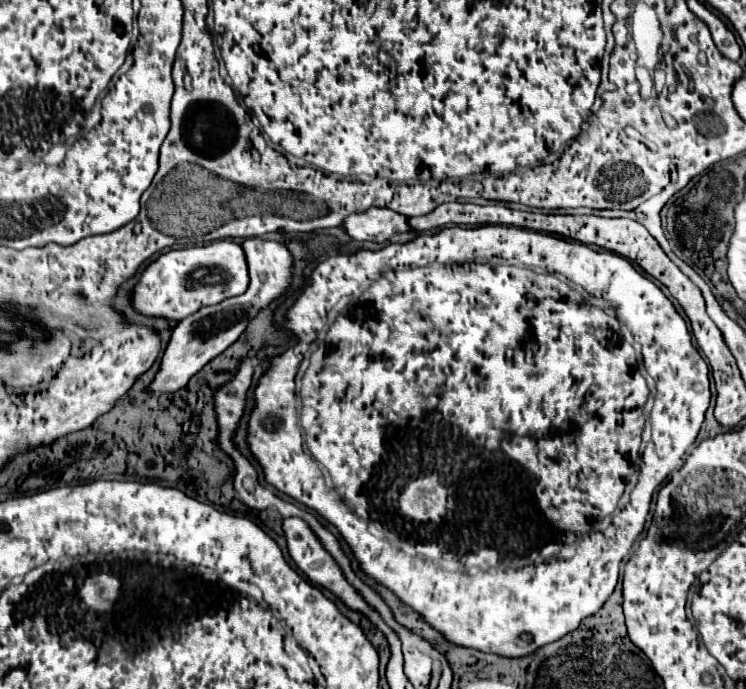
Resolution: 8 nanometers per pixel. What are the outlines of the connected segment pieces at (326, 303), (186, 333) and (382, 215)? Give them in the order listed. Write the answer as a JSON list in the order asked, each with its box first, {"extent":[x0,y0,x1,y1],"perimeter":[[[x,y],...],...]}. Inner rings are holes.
[{"extent":[248,224,710,657],"perimeter":[[[491,224],[491,225],[481,225],[481,226],[476,226],[476,227],[475,227],[475,226],[474,226],[474,227],[458,227],[458,226],[452,226],[452,227],[444,227],[444,228],[443,228],[443,229],[441,229],[441,231],[440,231],[440,233],[438,233],[438,235],[430,235],[430,234],[420,234],[420,235],[418,235],[418,236],[417,236],[417,237],[416,237],[416,238],[415,238],[415,239],[414,239],[414,240],[413,240],[413,241],[410,241],[410,242],[408,242],[408,243],[405,243],[405,244],[390,244],[390,245],[388,245],[388,246],[387,246],[387,247],[385,247],[385,248],[383,248],[383,249],[381,249],[381,250],[378,250],[378,251],[371,251],[371,250],[365,250],[365,249],[360,249],[360,250],[359,250],[359,251],[357,251],[357,252],[355,252],[355,253],[354,253],[354,254],[351,254],[351,255],[337,255],[337,256],[333,256],[333,257],[330,257],[330,258],[328,258],[328,259],[326,259],[326,260],[325,260],[325,261],[323,261],[323,262],[322,262],[322,263],[320,263],[320,264],[318,264],[318,269],[316,269],[316,271],[314,271],[314,273],[312,273],[312,277],[310,277],[310,279],[312,279],[312,283],[310,283],[310,285],[308,285],[308,287],[306,287],[306,289],[304,289],[304,293],[302,293],[302,295],[300,295],[300,297],[298,297],[298,301],[296,301],[296,303],[294,303],[294,307],[290,307],[290,309],[288,309],[288,321],[286,321],[286,323],[284,323],[284,327],[286,327],[286,329],[290,329],[290,331],[292,331],[292,333],[296,333],[296,335],[298,335],[298,339],[300,339],[300,343],[298,343],[298,345],[296,345],[296,347],[292,347],[292,349],[288,349],[288,351],[286,351],[286,353],[284,353],[284,355],[280,355],[280,357],[276,357],[276,359],[274,359],[274,361],[272,361],[272,369],[270,369],[270,371],[268,371],[268,373],[266,373],[266,375],[264,375],[264,377],[262,377],[262,379],[260,379],[260,383],[258,383],[258,385],[256,385],[256,387],[254,387],[254,399],[256,399],[256,407],[254,407],[254,411],[252,411],[252,415],[250,415],[250,427],[248,427],[248,443],[250,443],[250,449],[252,449],[252,453],[254,453],[254,457],[256,457],[256,459],[258,459],[258,463],[260,463],[260,465],[262,465],[262,469],[264,469],[264,475],[266,475],[266,481],[268,481],[268,483],[270,483],[270,485],[274,485],[274,487],[276,487],[276,489],[278,489],[278,491],[282,491],[282,493],[286,493],[286,495],[290,495],[290,497],[292,497],[292,499],[296,499],[296,501],[300,501],[300,503],[302,503],[302,505],[306,505],[306,507],[310,507],[310,509],[316,509],[316,511],[318,511],[318,513],[320,513],[320,515],[324,515],[324,517],[326,517],[326,519],[328,519],[328,521],[330,521],[330,523],[332,523],[332,525],[336,525],[336,529],[338,529],[338,531],[340,531],[340,533],[342,533],[342,537],[344,537],[344,539],[346,539],[346,543],[348,543],[348,545],[350,545],[350,547],[352,547],[352,551],[354,551],[354,555],[356,555],[356,559],[358,559],[358,561],[360,561],[360,567],[362,567],[362,571],[364,571],[364,573],[366,573],[366,575],[370,575],[370,577],[374,577],[374,579],[376,579],[376,581],[378,581],[378,583],[382,583],[382,585],[386,585],[386,587],[388,587],[388,589],[392,589],[392,591],[394,591],[394,593],[396,593],[396,595],[398,595],[398,597],[400,597],[400,599],[402,599],[402,601],[404,601],[404,603],[406,603],[406,605],[410,605],[410,607],[412,607],[412,609],[416,609],[416,611],[418,611],[418,613],[420,613],[420,615],[422,615],[422,617],[424,617],[424,621],[426,621],[426,623],[430,623],[430,625],[432,625],[432,627],[434,627],[434,629],[438,629],[438,631],[440,631],[440,633],[442,633],[442,635],[444,635],[444,637],[446,637],[446,639],[448,639],[448,641],[450,641],[450,643],[456,643],[456,645],[462,645],[462,647],[472,647],[472,649],[478,649],[478,651],[484,651],[484,653],[496,653],[496,655],[504,655],[504,657],[522,657],[522,655],[528,655],[528,653],[532,653],[532,651],[536,651],[536,649],[538,649],[538,647],[542,647],[542,645],[546,645],[546,643],[552,643],[552,641],[556,641],[556,639],[560,639],[560,637],[564,637],[564,635],[566,635],[566,633],[570,633],[570,631],[574,631],[574,629],[576,629],[576,627],[578,627],[578,625],[580,625],[580,621],[582,621],[582,619],[586,619],[586,617],[590,617],[590,615],[594,615],[594,613],[596,613],[596,611],[598,611],[598,609],[600,609],[600,607],[602,607],[602,605],[604,605],[604,601],[606,601],[606,599],[608,599],[608,597],[610,597],[610,595],[612,595],[612,591],[614,591],[614,587],[616,587],[616,583],[618,583],[618,567],[620,567],[620,561],[622,561],[622,559],[624,559],[624,557],[626,557],[626,555],[628,555],[628,551],[630,551],[630,547],[632,547],[632,545],[634,545],[634,541],[636,541],[636,537],[638,537],[638,535],[640,535],[640,531],[642,531],[642,529],[644,529],[644,523],[646,523],[646,517],[648,517],[648,511],[650,511],[650,501],[652,501],[652,495],[654,495],[654,489],[656,489],[656,487],[658,487],[658,485],[662,485],[662,483],[664,483],[664,481],[666,481],[666,479],[668,479],[668,477],[670,477],[670,475],[672,475],[672,473],[674,473],[674,471],[676,471],[676,469],[678,469],[678,467],[680,467],[680,465],[682,465],[682,459],[684,459],[684,455],[686,455],[686,451],[688,451],[688,447],[690,447],[690,445],[692,445],[692,443],[694,443],[694,439],[696,439],[696,435],[698,435],[698,431],[700,431],[700,425],[702,425],[702,421],[704,421],[704,413],[706,413],[706,409],[708,409],[708,403],[710,403],[710,380],[709,380],[709,376],[708,376],[708,375],[709,375],[709,371],[710,371],[710,369],[709,369],[709,366],[708,366],[708,364],[707,364],[707,363],[706,363],[706,361],[704,361],[704,357],[702,357],[702,355],[700,355],[700,353],[698,353],[698,349],[696,349],[696,347],[694,347],[694,343],[692,343],[692,335],[690,335],[690,331],[688,331],[688,327],[686,327],[686,321],[684,321],[684,317],[680,317],[680,315],[678,315],[678,311],[676,311],[676,307],[674,307],[674,305],[672,305],[672,301],[670,301],[670,299],[668,299],[668,297],[666,297],[666,295],[664,295],[664,293],[662,293],[662,291],[660,291],[660,287],[658,287],[658,285],[656,285],[656,283],[652,283],[652,281],[650,281],[650,279],[646,279],[646,277],[644,277],[644,275],[642,275],[642,273],[638,273],[638,271],[636,271],[636,269],[634,269],[634,267],[632,267],[632,263],[630,263],[630,261],[628,261],[628,259],[626,259],[626,257],[620,257],[620,255],[614,255],[614,253],[608,253],[608,251],[594,251],[594,249],[590,249],[590,247],[586,247],[586,245],[580,245],[580,243],[574,243],[574,241],[566,241],[566,239],[560,239],[560,237],[554,237],[554,235],[544,235],[544,233],[534,233],[534,231],[530,231],[530,230],[529,230],[529,229],[522,229],[522,228],[519,228],[519,227],[502,227],[502,225],[492,225],[492,224]],[[416,245],[420,245],[420,247],[422,247],[422,253],[420,253],[420,255],[416,255],[416,253],[414,253],[414,251],[416,251],[416,249],[414,249],[414,247],[416,247]],[[378,275],[382,275],[382,277],[380,277],[380,279],[378,279],[378,281],[374,281],[374,283],[372,283],[372,285],[370,285],[370,287],[368,287],[368,291],[364,291],[364,293],[362,293],[362,297],[360,297],[360,303],[358,303],[358,305],[354,305],[354,307],[352,307],[352,309],[350,309],[350,311],[346,311],[346,313],[344,313],[344,315],[340,315],[340,317],[338,317],[338,321],[336,321],[336,323],[334,323],[334,325],[332,325],[332,327],[330,327],[330,331],[328,331],[328,335],[326,335],[326,341],[322,341],[322,343],[320,343],[320,345],[322,345],[322,347],[320,347],[320,349],[318,349],[318,351],[314,351],[314,353],[312,353],[312,357],[310,357],[310,361],[312,361],[312,363],[310,363],[310,367],[308,367],[308,371],[306,371],[306,375],[304,375],[304,381],[302,381],[302,383],[304,383],[304,387],[302,387],[302,391],[300,391],[300,395],[302,395],[302,401],[304,401],[304,405],[302,405],[302,411],[300,411],[300,415],[298,415],[298,407],[300,407],[300,395],[298,395],[298,393],[296,393],[296,381],[294,381],[294,379],[296,379],[296,373],[298,373],[298,367],[300,367],[300,363],[302,363],[302,359],[304,359],[304,355],[306,355],[306,353],[308,353],[308,351],[310,351],[310,345],[312,345],[312,343],[316,343],[316,339],[318,339],[318,331],[324,331],[324,329],[326,329],[326,327],[328,327],[328,311],[330,311],[330,309],[332,309],[332,307],[334,307],[334,305],[336,305],[336,303],[338,303],[338,299],[340,299],[340,297],[344,297],[344,295],[352,295],[352,293],[354,293],[354,291],[358,291],[358,289],[360,289],[360,285],[362,285],[362,283],[364,283],[364,279],[374,279],[374,277],[378,277]],[[592,295],[594,295],[594,297],[598,297],[598,299],[604,299],[604,301],[605,301],[605,306],[604,306],[604,309],[600,309],[600,307],[596,307],[596,305],[592,305],[592,303],[590,303],[590,297],[592,297]],[[626,325],[628,325],[628,329],[630,329],[630,333],[632,333],[632,337],[634,337],[634,339],[632,339],[632,337],[628,337],[628,335],[626,335],[626,331],[628,331],[628,329],[626,329]],[[634,341],[636,341],[636,343],[640,343],[640,345],[642,345],[642,361],[644,361],[644,365],[646,365],[646,371],[648,371],[648,373],[650,373],[650,375],[652,375],[652,377],[654,377],[654,379],[656,379],[656,389],[658,389],[658,393],[656,393],[656,396],[655,396],[655,398],[654,398],[654,407],[652,407],[652,411],[650,411],[650,417],[649,417],[649,420],[646,420],[646,423],[645,423],[645,425],[644,425],[644,415],[642,415],[642,405],[644,405],[644,403],[646,403],[646,399],[648,399],[648,387],[646,387],[646,381],[644,381],[644,377],[642,377],[642,375],[640,375],[640,371],[638,371],[638,359],[636,359],[636,349],[634,349],[634,345],[636,345],[636,343],[634,343]],[[302,429],[304,429],[304,435],[306,435],[306,441],[308,441],[308,449],[310,449],[310,453],[311,453],[311,455],[310,455],[310,453],[306,453],[306,451],[304,451],[304,445],[302,445],[302,443],[304,443],[304,441],[302,441]],[[314,458],[315,458],[315,459],[316,459],[316,460],[318,460],[318,461],[319,461],[319,463],[321,463],[321,464],[322,464],[322,466],[324,466],[324,467],[325,467],[325,468],[326,468],[326,469],[327,469],[327,470],[328,470],[328,473],[330,473],[330,475],[332,475],[332,481],[334,481],[334,487],[336,487],[336,491],[338,491],[338,493],[340,493],[340,495],[342,495],[342,499],[344,499],[344,501],[340,501],[340,495],[338,495],[338,493],[336,493],[336,491],[334,491],[334,489],[330,489],[330,487],[328,487],[328,485],[326,485],[326,483],[324,483],[324,475],[323,475],[323,474],[322,474],[322,471],[321,471],[321,468],[320,468],[320,466],[319,466],[319,464],[318,464],[318,463],[317,463],[317,462],[316,462],[316,461],[314,461]],[[634,471],[638,471],[638,472],[639,472],[639,476],[638,476],[638,483],[637,483],[637,484],[636,484],[636,485],[634,485],[634,489],[632,489],[632,491],[630,491],[630,498],[629,498],[629,500],[628,500],[628,502],[627,502],[627,503],[626,503],[626,505],[625,505],[625,506],[624,506],[624,507],[620,507],[620,506],[619,506],[619,505],[618,505],[618,504],[619,504],[619,501],[620,501],[620,498],[621,498],[621,496],[622,496],[622,493],[624,493],[624,492],[625,492],[625,489],[626,489],[626,486],[627,486],[627,485],[628,485],[628,482],[629,482],[629,481],[630,481],[630,475],[632,475],[632,474],[633,474],[633,473],[634,473]],[[394,513],[401,513],[401,514],[402,514],[402,515],[404,515],[404,516],[405,516],[405,517],[407,517],[407,518],[408,518],[408,521],[410,521],[410,537],[406,537],[406,541],[404,541],[404,543],[412,543],[412,547],[428,547],[428,549],[430,549],[430,547],[432,547],[432,545],[434,545],[434,547],[436,547],[436,555],[434,555],[434,557],[428,557],[428,555],[408,555],[408,553],[404,553],[404,549],[402,549],[402,536],[401,536],[401,535],[399,535],[399,534],[398,534],[398,535],[397,535],[397,534],[396,534],[396,532],[395,532],[395,531],[394,531],[394,530],[393,530],[393,529],[392,529],[392,528],[391,528],[391,529],[390,529],[390,525],[394,525],[394,521],[398,521],[398,515],[394,515]],[[360,517],[362,517],[362,519],[364,519],[364,521],[367,521],[367,523],[368,523],[368,524],[371,524],[371,523],[374,523],[374,525],[376,525],[376,529],[374,529],[374,531],[373,531],[373,529],[372,529],[372,531],[371,531],[371,533],[370,533],[370,531],[368,531],[368,525],[366,525],[366,523],[364,523],[364,521],[362,521],[362,519],[360,519]],[[488,521],[490,521],[490,545],[486,545],[486,525],[488,525]],[[432,525],[434,525],[434,529],[436,529],[436,531],[438,531],[438,527],[440,527],[440,529],[442,529],[442,533],[444,533],[444,535],[438,535],[438,533],[436,533],[436,535],[430,535],[430,531],[432,531]],[[562,545],[574,545],[574,547],[576,547],[576,555],[574,555],[574,557],[572,557],[572,559],[558,559],[558,557],[554,557],[554,555],[556,555],[556,553],[558,553],[558,551],[560,551],[560,547],[562,547]],[[488,549],[492,549],[492,551],[496,551],[496,553],[492,553],[492,555],[488,555]]]},{"extent":[150,239,294,393],"perimeter":[[[246,239],[242,241],[246,261],[250,263],[250,285],[246,293],[226,299],[212,307],[202,307],[194,315],[182,319],[170,337],[170,343],[162,355],[160,371],[152,381],[150,389],[154,393],[170,393],[182,389],[192,375],[196,375],[208,361],[218,357],[224,349],[238,341],[238,337],[246,331],[248,321],[252,321],[262,309],[266,309],[272,301],[288,293],[294,277],[294,257],[288,247],[280,241],[266,239]]]},{"extent":[342,207,412,243],"perimeter":[[[372,207],[366,213],[350,215],[342,227],[350,233],[350,237],[358,241],[378,241],[378,243],[388,241],[396,233],[412,231],[408,217],[392,209],[380,207]]]}]

